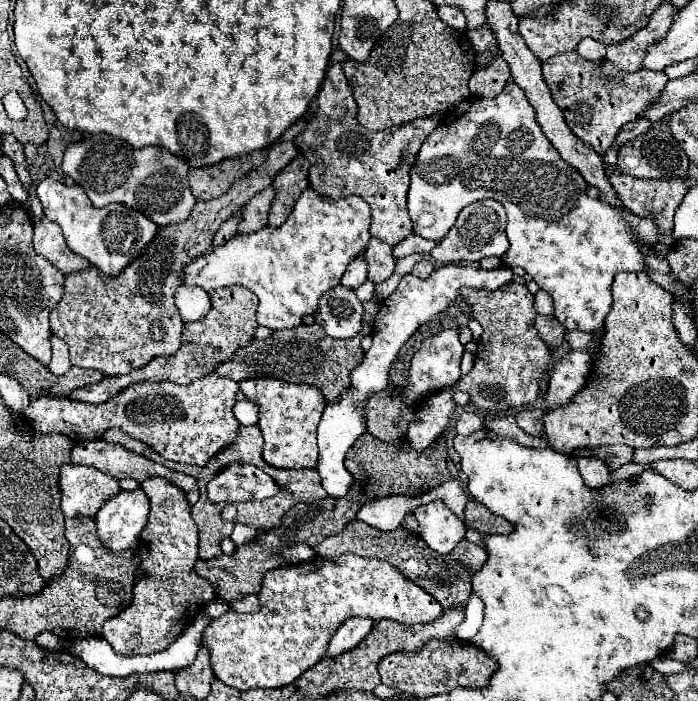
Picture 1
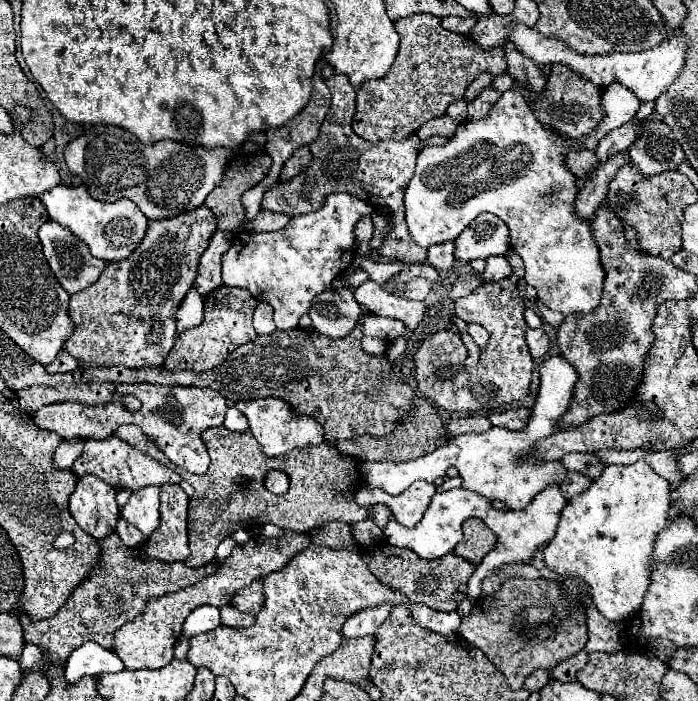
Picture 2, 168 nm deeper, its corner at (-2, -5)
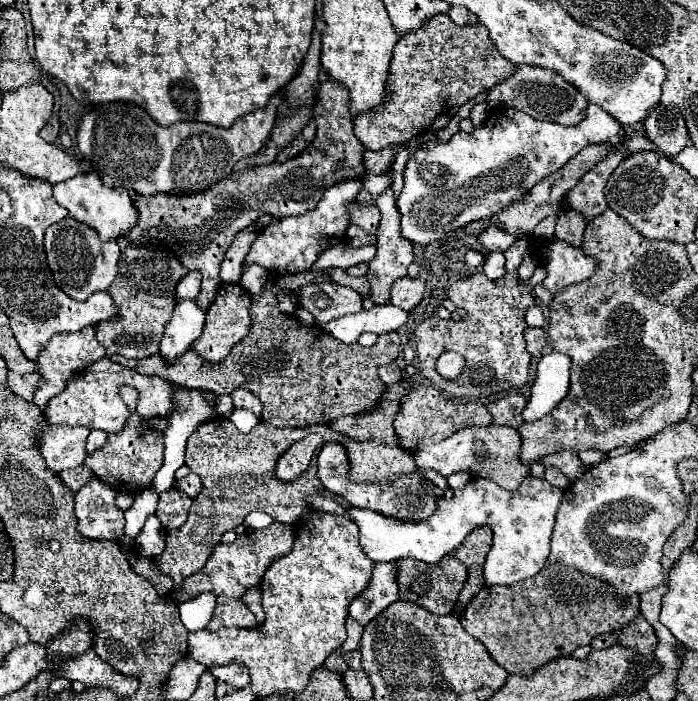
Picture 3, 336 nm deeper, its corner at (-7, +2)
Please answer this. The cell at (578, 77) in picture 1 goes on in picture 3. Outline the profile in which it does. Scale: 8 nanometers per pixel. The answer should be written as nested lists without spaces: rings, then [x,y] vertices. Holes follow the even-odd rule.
[[[518,66],[508,80],[488,90],[486,102],[490,104],[490,108],[518,108],[536,120],[556,122],[562,126],[574,126],[584,120],[588,108],[584,96],[580,96],[580,92],[576,92],[576,88],[572,88],[572,84],[568,84],[562,76],[556,76],[556,72],[552,70],[532,66]]]

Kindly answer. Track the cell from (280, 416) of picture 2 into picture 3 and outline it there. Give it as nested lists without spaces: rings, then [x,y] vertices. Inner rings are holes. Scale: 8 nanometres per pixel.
[[[236,388],[232,392],[232,404],[234,404],[234,408],[248,408],[258,416],[262,412],[262,404],[260,404],[258,396],[254,396],[250,390],[244,390],[244,388]]]

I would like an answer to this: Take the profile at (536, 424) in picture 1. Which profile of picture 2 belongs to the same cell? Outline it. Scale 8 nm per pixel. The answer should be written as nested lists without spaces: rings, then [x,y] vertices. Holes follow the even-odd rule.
[[[521,407],[521,409],[511,409],[511,411],[505,411],[505,413],[499,413],[499,415],[491,415],[489,419],[497,427],[523,431],[527,427],[527,423],[529,423],[529,417],[531,417],[531,411]]]

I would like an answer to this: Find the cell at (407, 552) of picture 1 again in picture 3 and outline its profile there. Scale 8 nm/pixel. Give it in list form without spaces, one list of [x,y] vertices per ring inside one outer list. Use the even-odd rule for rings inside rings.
[[[446,556],[440,564],[424,564],[422,560],[414,560],[414,558],[404,558],[396,562],[398,568],[398,586],[400,586],[400,600],[406,602],[414,602],[422,608],[426,608],[432,614],[438,616],[446,616],[452,614],[456,598],[468,578],[468,570],[464,568],[464,564],[460,560],[456,560],[454,556]]]

